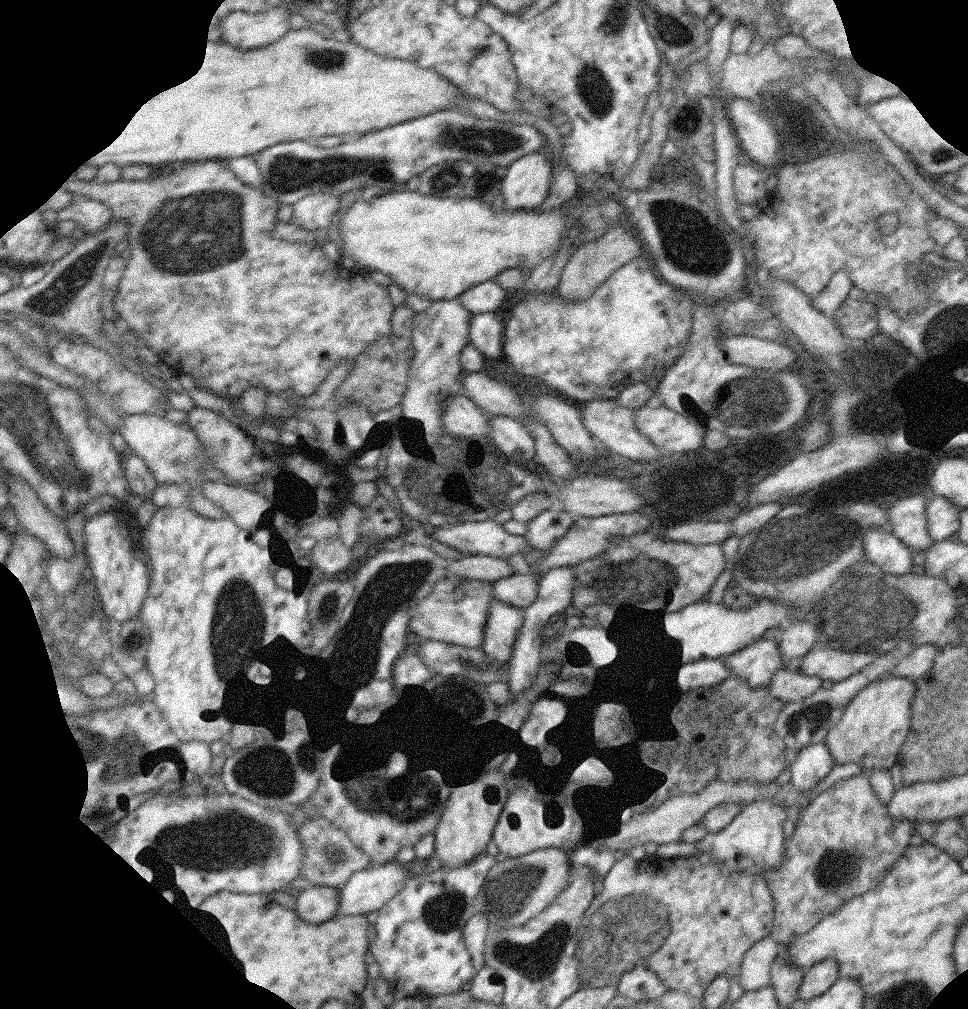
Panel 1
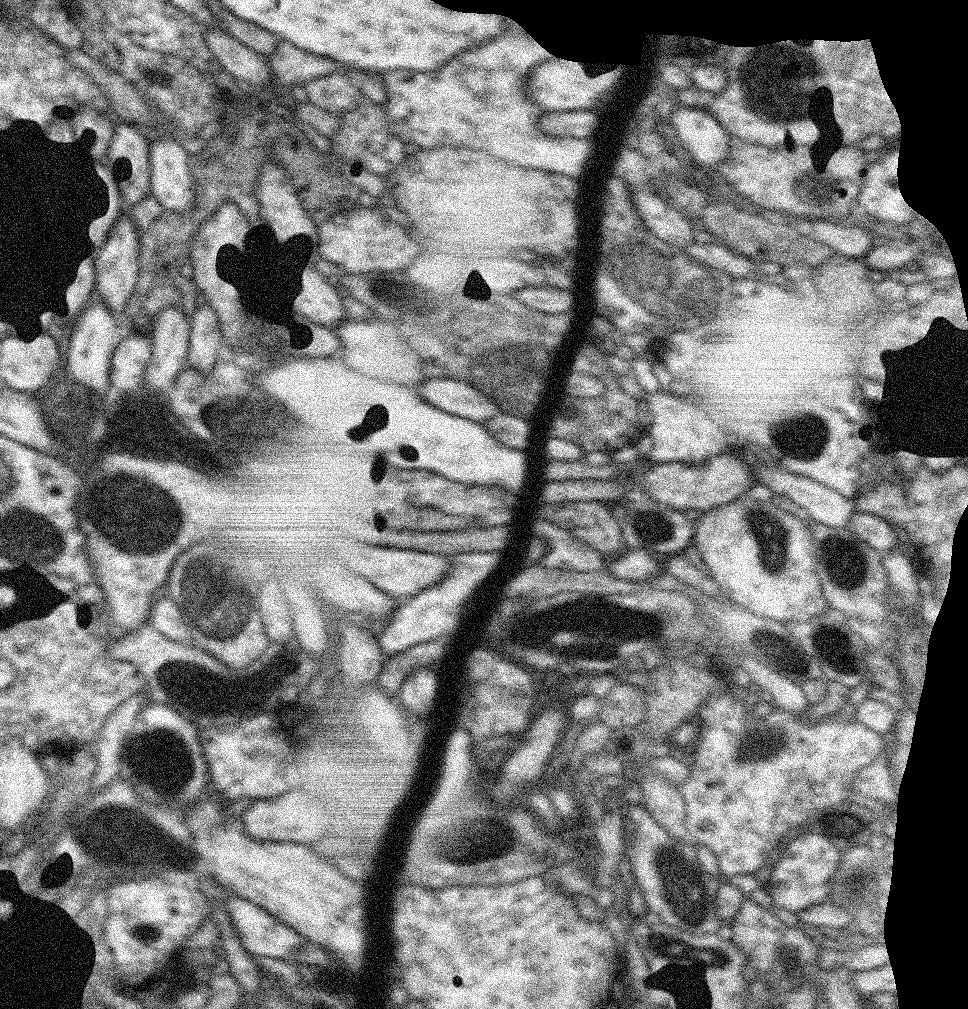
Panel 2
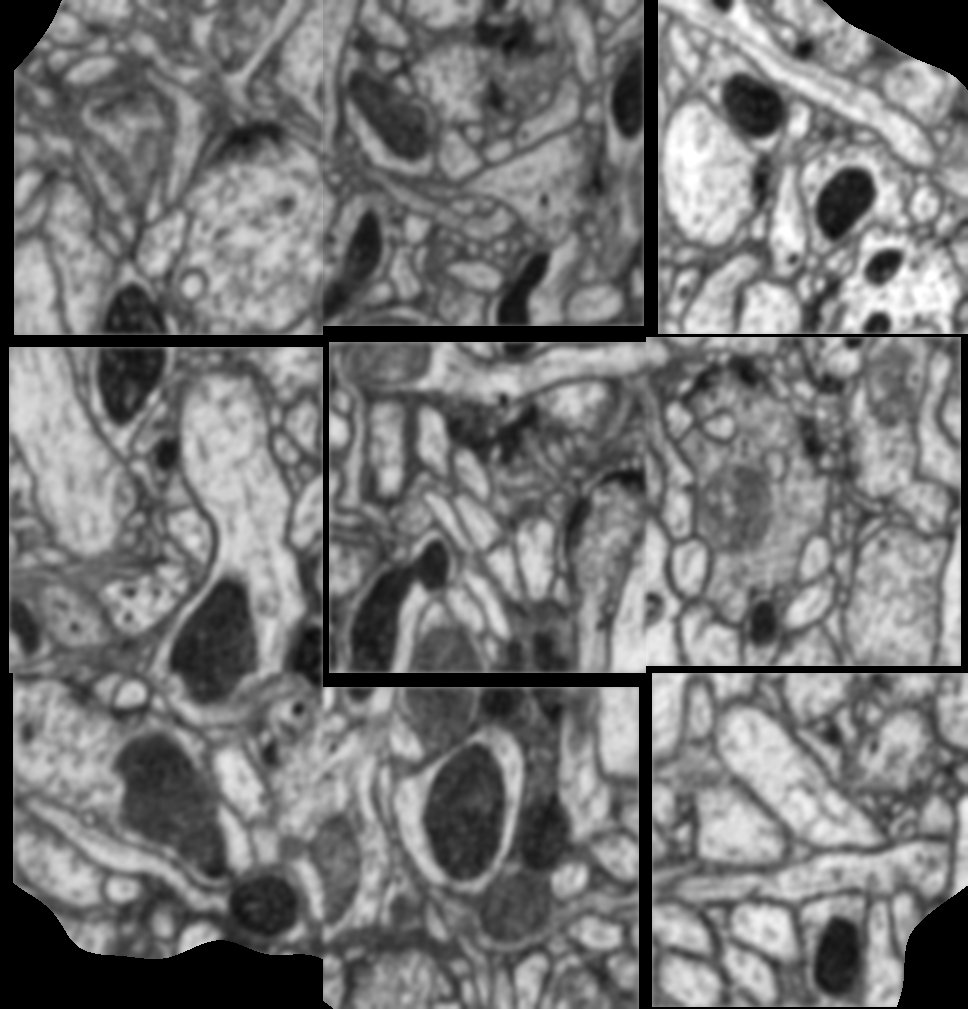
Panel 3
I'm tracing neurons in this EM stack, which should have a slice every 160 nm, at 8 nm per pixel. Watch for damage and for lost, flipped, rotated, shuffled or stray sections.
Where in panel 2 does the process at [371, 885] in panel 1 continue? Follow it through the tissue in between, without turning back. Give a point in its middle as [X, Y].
[823, 505]

